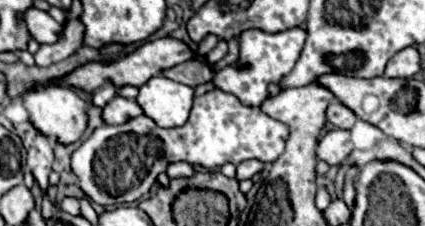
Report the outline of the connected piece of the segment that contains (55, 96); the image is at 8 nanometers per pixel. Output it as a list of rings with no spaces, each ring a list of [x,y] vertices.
[[[42,86],[38,90],[30,90],[24,94],[24,108],[30,114],[30,122],[34,128],[48,136],[56,138],[60,144],[74,144],[80,140],[88,126],[88,114],[86,114],[86,102],[78,96],[78,92],[72,92],[72,88],[64,86]]]

